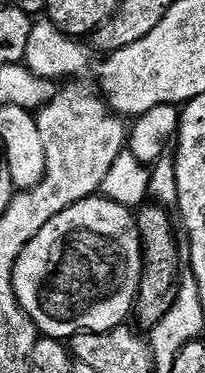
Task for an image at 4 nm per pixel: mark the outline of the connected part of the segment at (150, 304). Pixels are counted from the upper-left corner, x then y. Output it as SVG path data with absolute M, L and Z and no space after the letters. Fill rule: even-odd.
M148 202L143 205L135 213L136 225L138 226L138 234L142 242L142 254L144 255L144 265L142 266L142 278L138 286L138 298L134 309L134 324L137 329L151 330L154 326L158 326L158 322L162 322L162 318L166 318L166 314L170 314L170 310L174 306L174 302L180 293L180 278L182 275L182 267L180 268L180 260L182 264L182 244L176 241L176 232L178 236L178 224L168 213L167 207L161 206L156 202Z

